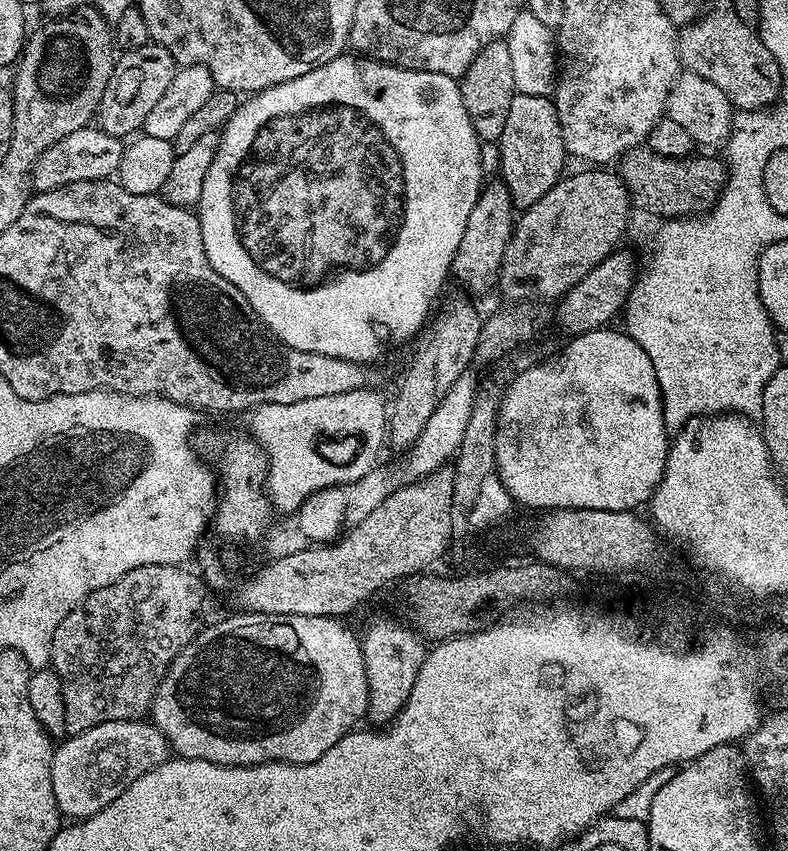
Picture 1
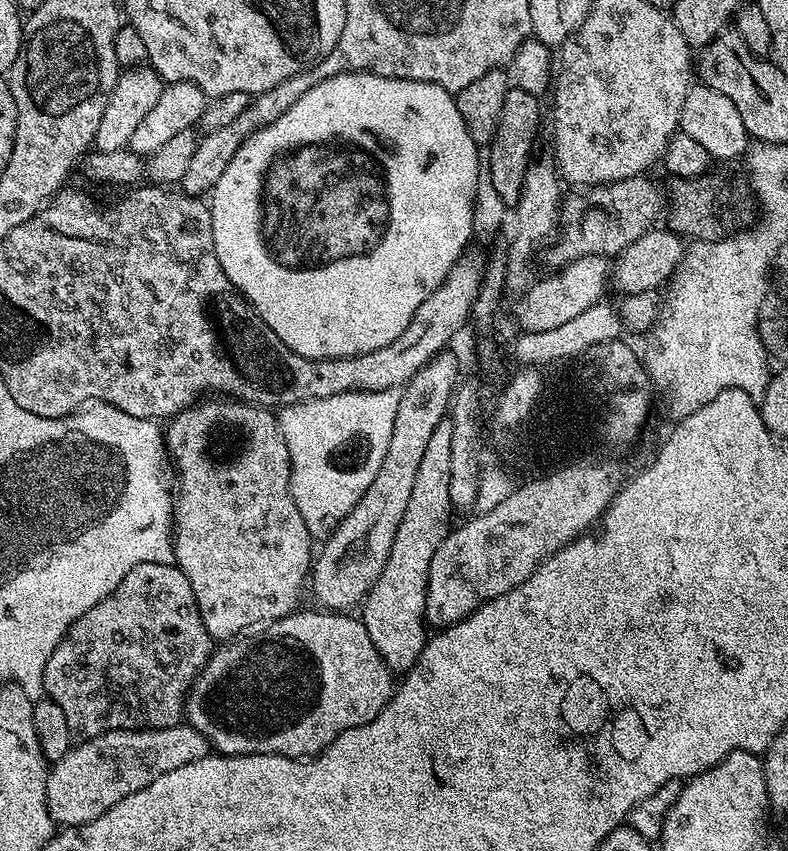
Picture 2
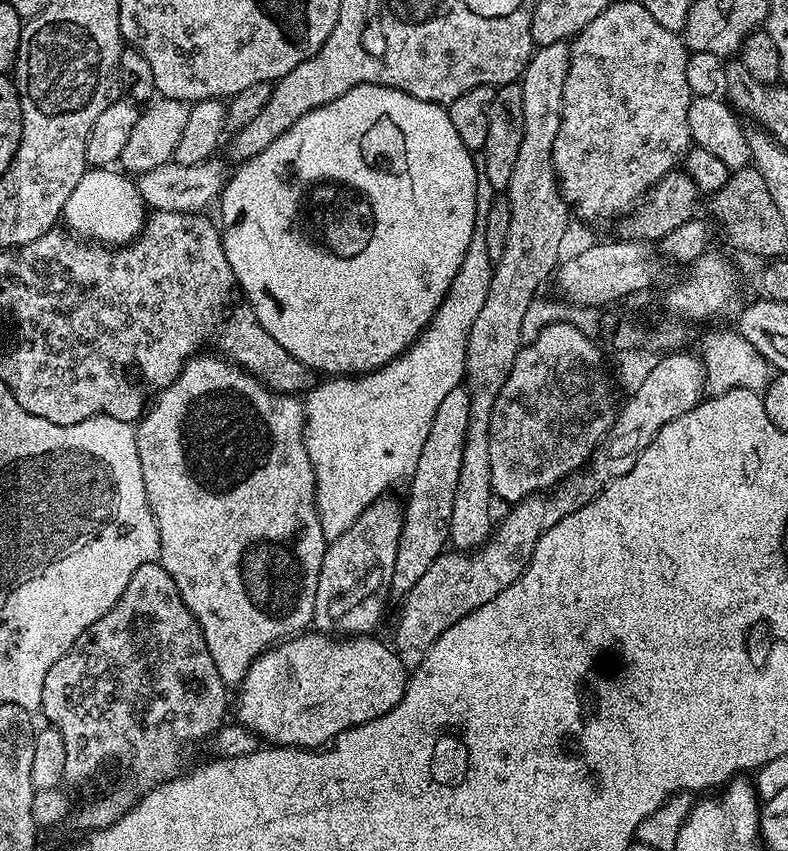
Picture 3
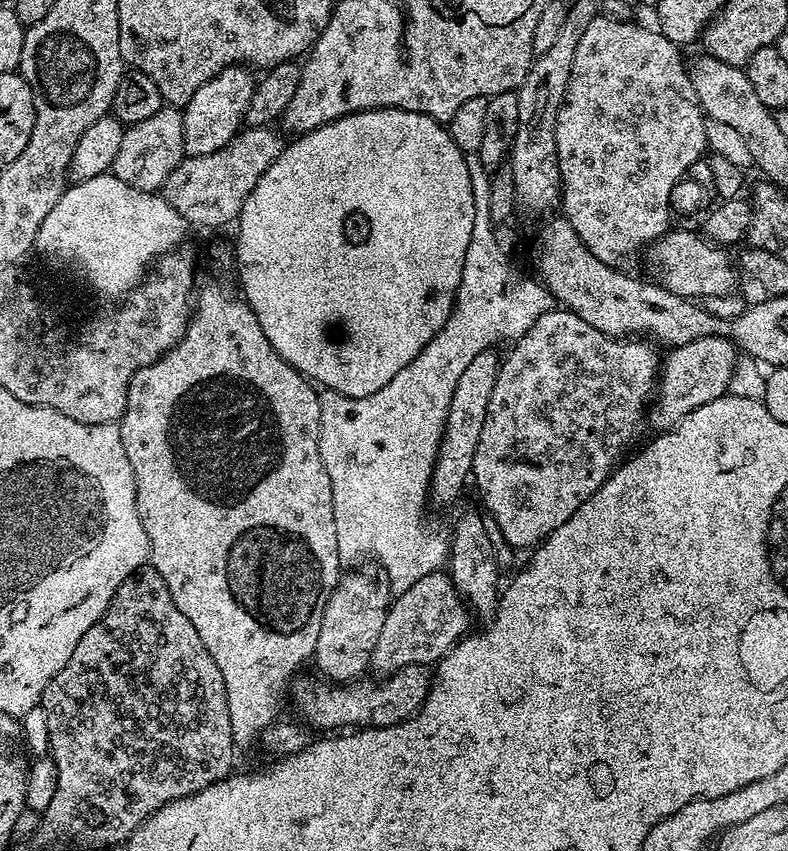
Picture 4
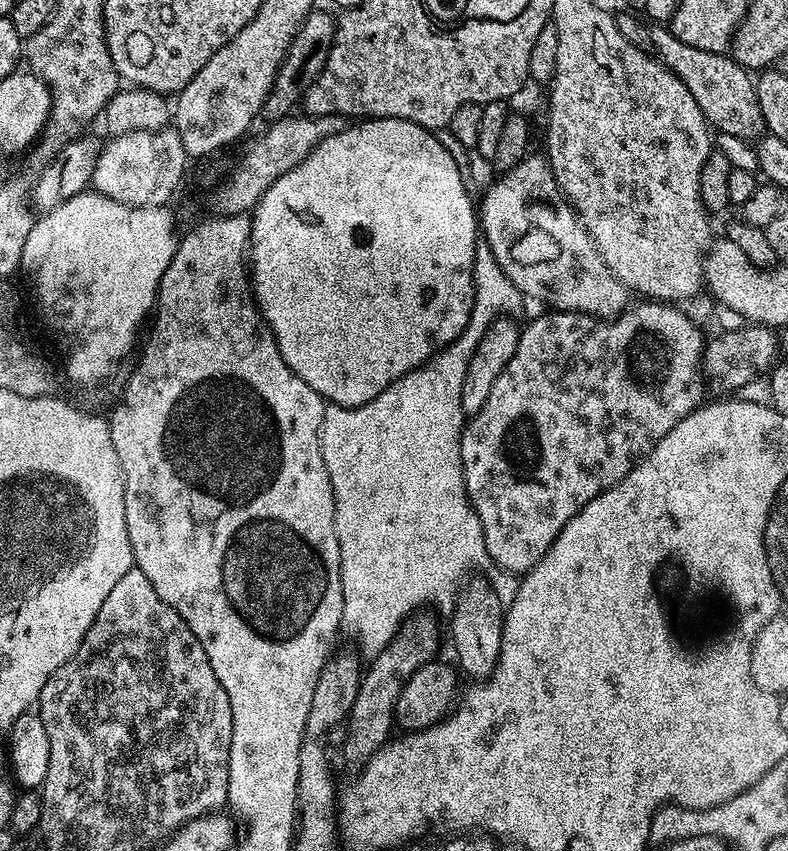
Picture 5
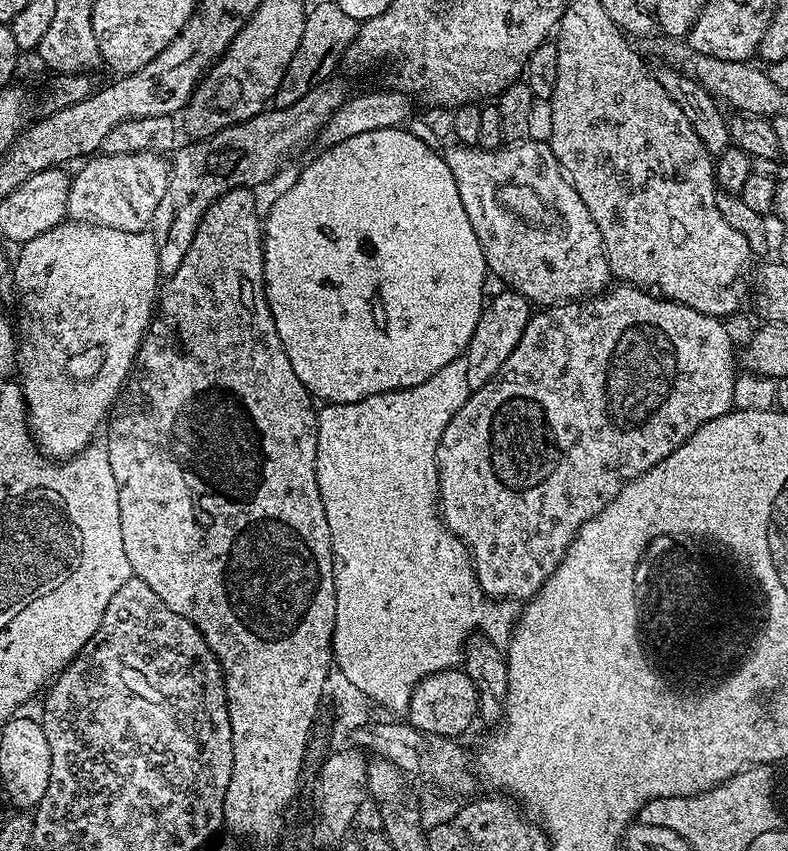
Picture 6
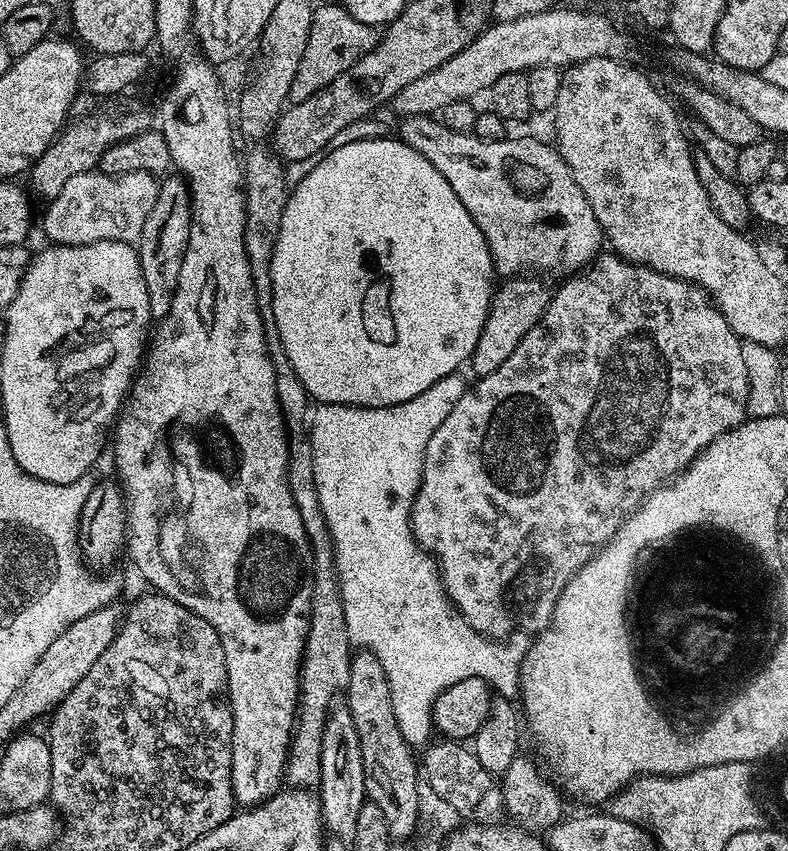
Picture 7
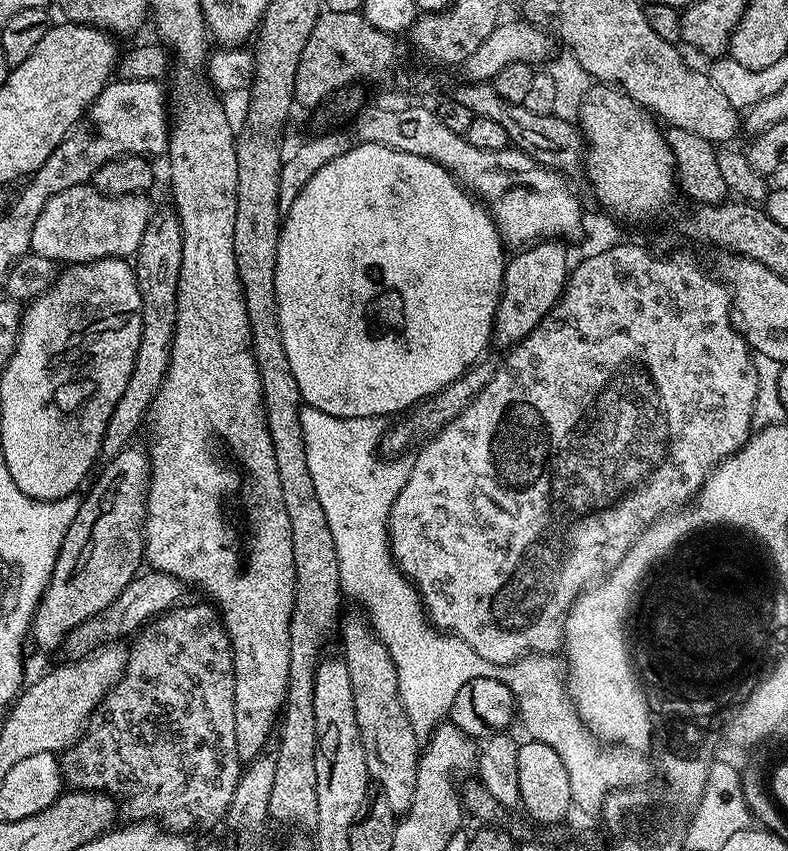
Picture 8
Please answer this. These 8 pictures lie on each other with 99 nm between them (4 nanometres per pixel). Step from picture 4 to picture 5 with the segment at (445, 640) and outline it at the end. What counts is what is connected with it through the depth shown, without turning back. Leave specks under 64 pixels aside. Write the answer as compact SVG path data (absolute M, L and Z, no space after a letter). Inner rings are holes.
M417 610L408 617L400 626L391 642L384 647L383 650L371 659L369 666L360 678L360 689L358 690L358 698L354 698L354 706L352 714L346 721L346 729L348 728L348 741L344 744L344 760L348 764L356 764L355 766L363 766L364 763L374 755L374 753L384 744L388 743L393 735L394 717L396 714L396 703L398 702L398 694L404 689L404 683L417 672L423 664L435 661L437 659L436 651L440 648L440 624L434 617L428 613L428 610Z

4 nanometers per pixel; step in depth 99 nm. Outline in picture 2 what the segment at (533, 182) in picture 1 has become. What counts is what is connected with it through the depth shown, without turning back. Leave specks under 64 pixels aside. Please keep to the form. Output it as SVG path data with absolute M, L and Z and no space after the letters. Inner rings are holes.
M515 86L509 87L506 102L502 102L502 118L487 149L486 162L490 166L490 178L506 206L514 206L518 202L526 170L537 151L536 135L540 132L540 103L542 103L541 97Z

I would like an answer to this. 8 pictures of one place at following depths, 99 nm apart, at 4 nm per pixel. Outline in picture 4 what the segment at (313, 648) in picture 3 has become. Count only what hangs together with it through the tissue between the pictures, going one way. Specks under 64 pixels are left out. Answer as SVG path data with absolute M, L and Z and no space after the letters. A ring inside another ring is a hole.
M415 664L391 673L381 679L384 680L381 684L371 684L368 678L361 678L347 686L333 686L328 682L315 684L308 680L296 688L296 708L300 711L299 719L316 730L344 730L349 726L394 726L401 720L411 718L421 708L432 688L432 678L433 673L425 665Z

